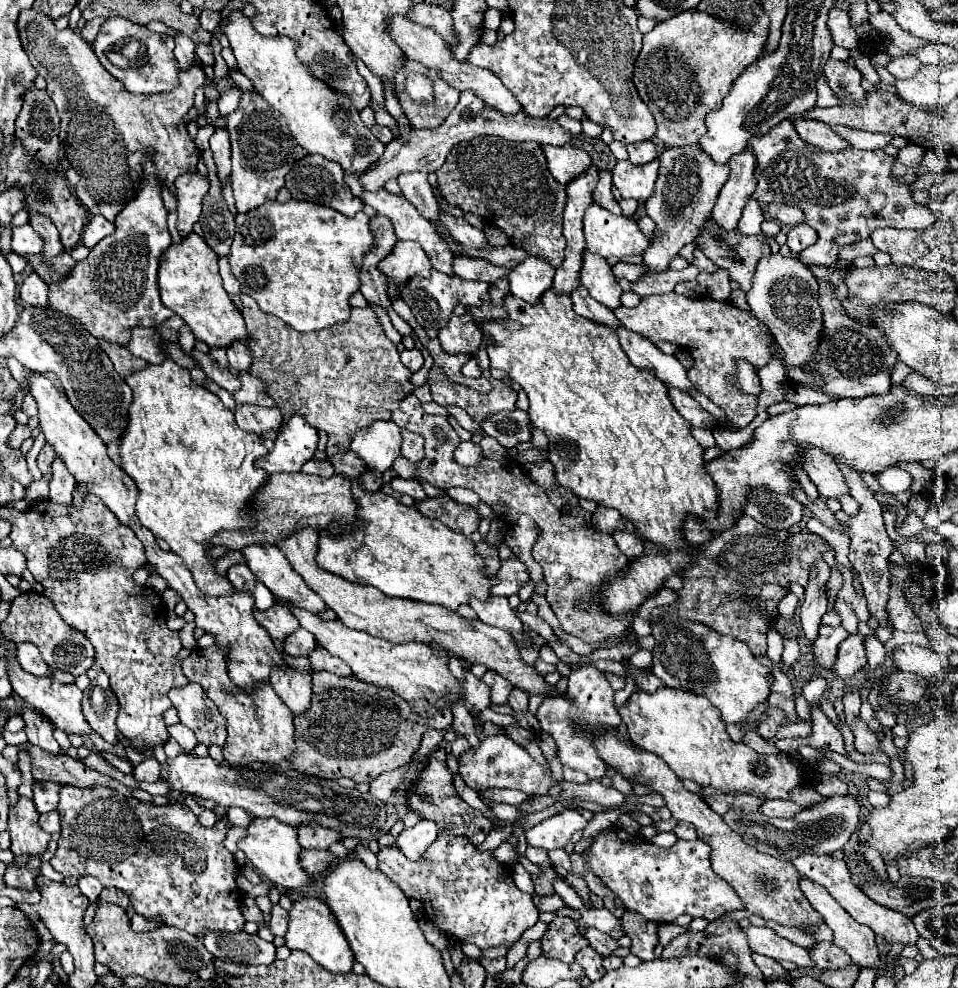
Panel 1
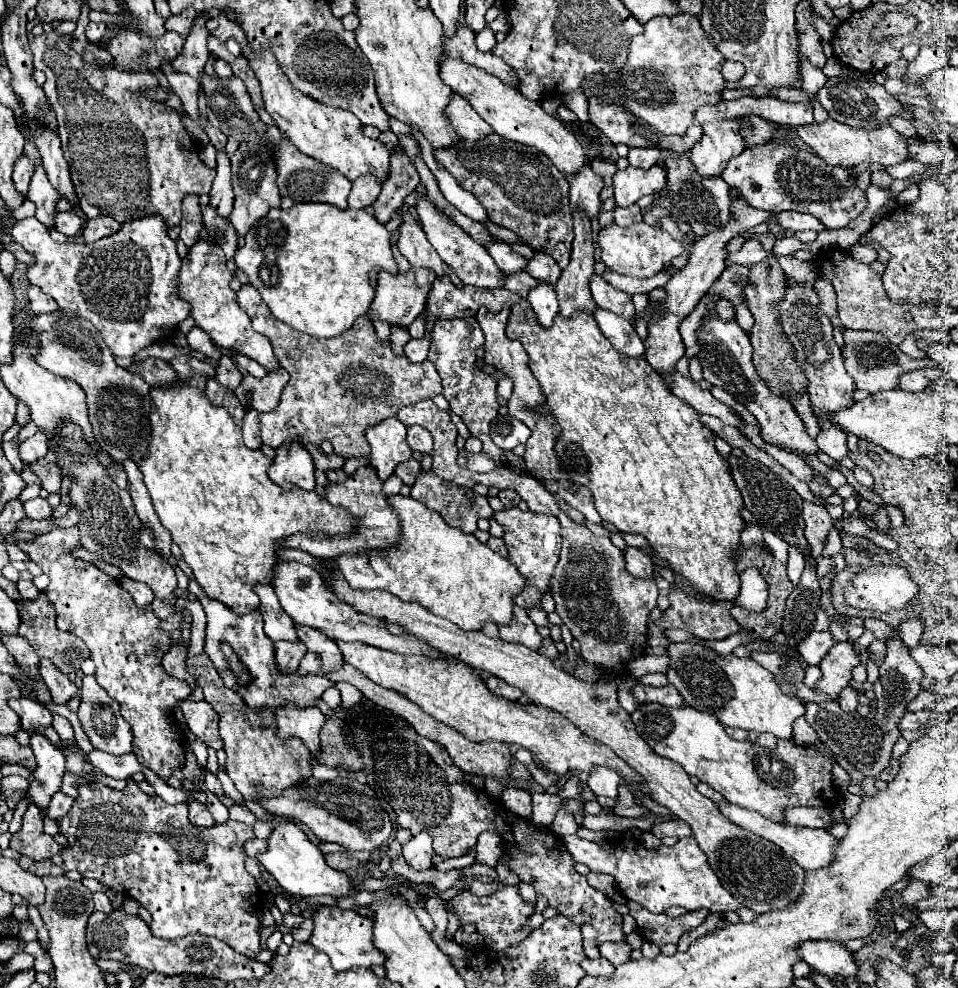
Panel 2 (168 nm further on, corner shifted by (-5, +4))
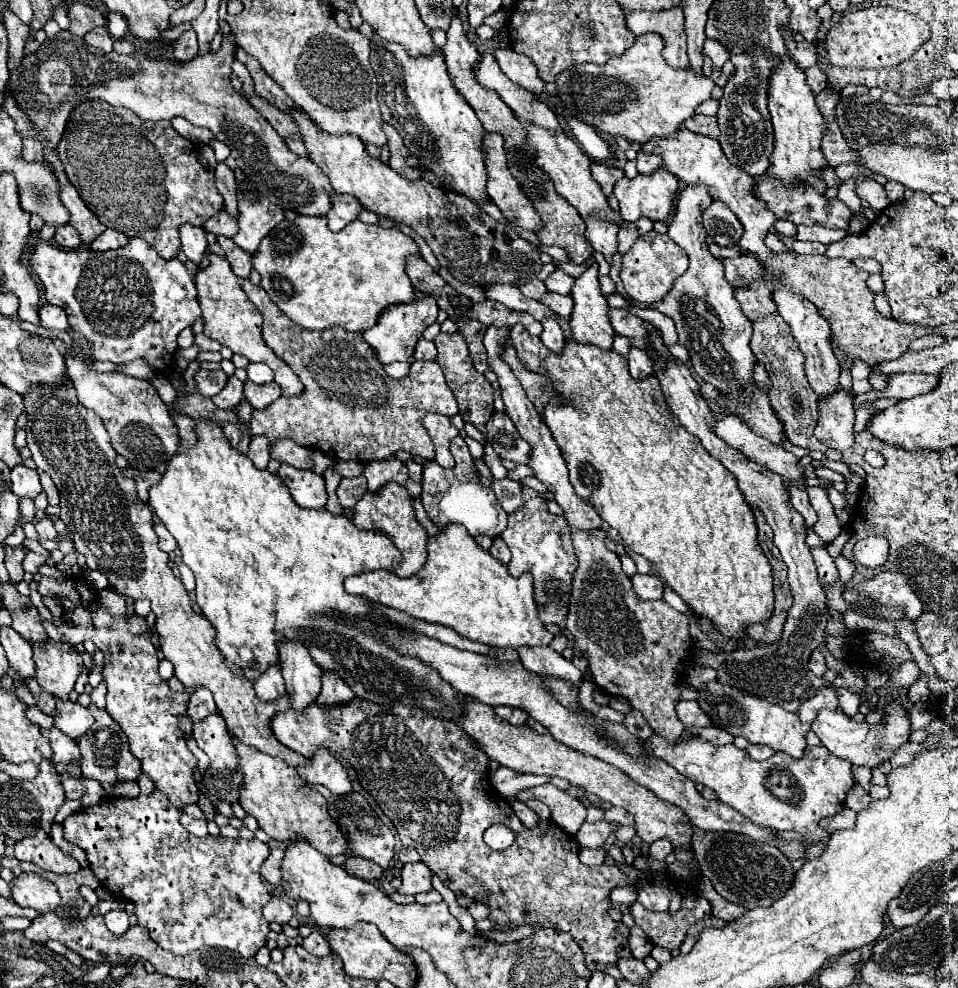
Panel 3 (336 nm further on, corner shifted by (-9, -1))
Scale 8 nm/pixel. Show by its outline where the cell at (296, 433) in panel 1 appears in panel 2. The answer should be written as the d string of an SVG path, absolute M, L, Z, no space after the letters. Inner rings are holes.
M300 443L282 445L276 449L268 477L278 483L282 489L290 491L294 487L304 491L314 491L314 465L306 449Z

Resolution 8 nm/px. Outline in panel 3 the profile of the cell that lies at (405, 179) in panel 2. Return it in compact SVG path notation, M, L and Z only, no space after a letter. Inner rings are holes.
M384 124L384 132L388 136L388 146L390 146L390 162L388 162L388 166L392 170L396 170L400 176L408 178L408 180L418 180L420 178L418 158L410 154L410 150L404 146L400 134L390 124Z

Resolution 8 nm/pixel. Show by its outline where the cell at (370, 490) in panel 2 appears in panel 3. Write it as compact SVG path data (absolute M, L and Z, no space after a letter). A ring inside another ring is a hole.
M388 482L376 492L366 492L354 506L354 524L362 530L378 530L394 542L394 546L402 552L402 562L394 568L398 576L414 576L414 572L426 562L428 534L418 524L412 510L412 496L406 492L404 486Z

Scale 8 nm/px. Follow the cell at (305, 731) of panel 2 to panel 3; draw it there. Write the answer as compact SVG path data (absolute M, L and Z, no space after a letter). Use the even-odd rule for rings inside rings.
M318 748L310 758L310 764L298 766L298 774L306 778L312 786L324 784L332 794L346 794L352 790L348 772L344 764L326 748Z

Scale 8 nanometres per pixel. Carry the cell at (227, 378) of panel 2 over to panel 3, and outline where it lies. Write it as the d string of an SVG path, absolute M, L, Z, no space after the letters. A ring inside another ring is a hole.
M228 376L228 382L226 386L212 398L212 402L218 406L218 408L234 408L240 400L242 400L242 382L236 378L236 376Z

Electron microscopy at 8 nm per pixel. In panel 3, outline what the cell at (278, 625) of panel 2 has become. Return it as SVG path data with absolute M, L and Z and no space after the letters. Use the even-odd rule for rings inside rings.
M280 640L280 668L286 680L286 692L292 698L292 708L302 710L310 700L314 700L320 694L320 668L316 666L314 658L310 656L308 648L304 644L298 644L298 640Z

